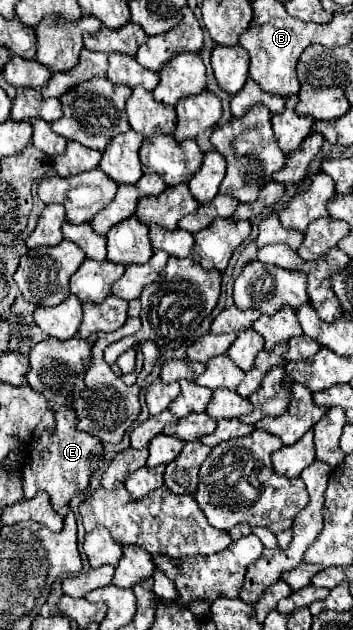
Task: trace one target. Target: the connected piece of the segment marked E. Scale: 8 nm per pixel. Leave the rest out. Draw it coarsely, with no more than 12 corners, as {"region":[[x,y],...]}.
{"region":[[55,413],[23,465],[23,491],[55,511],[85,491],[103,461],[97,437]]}

